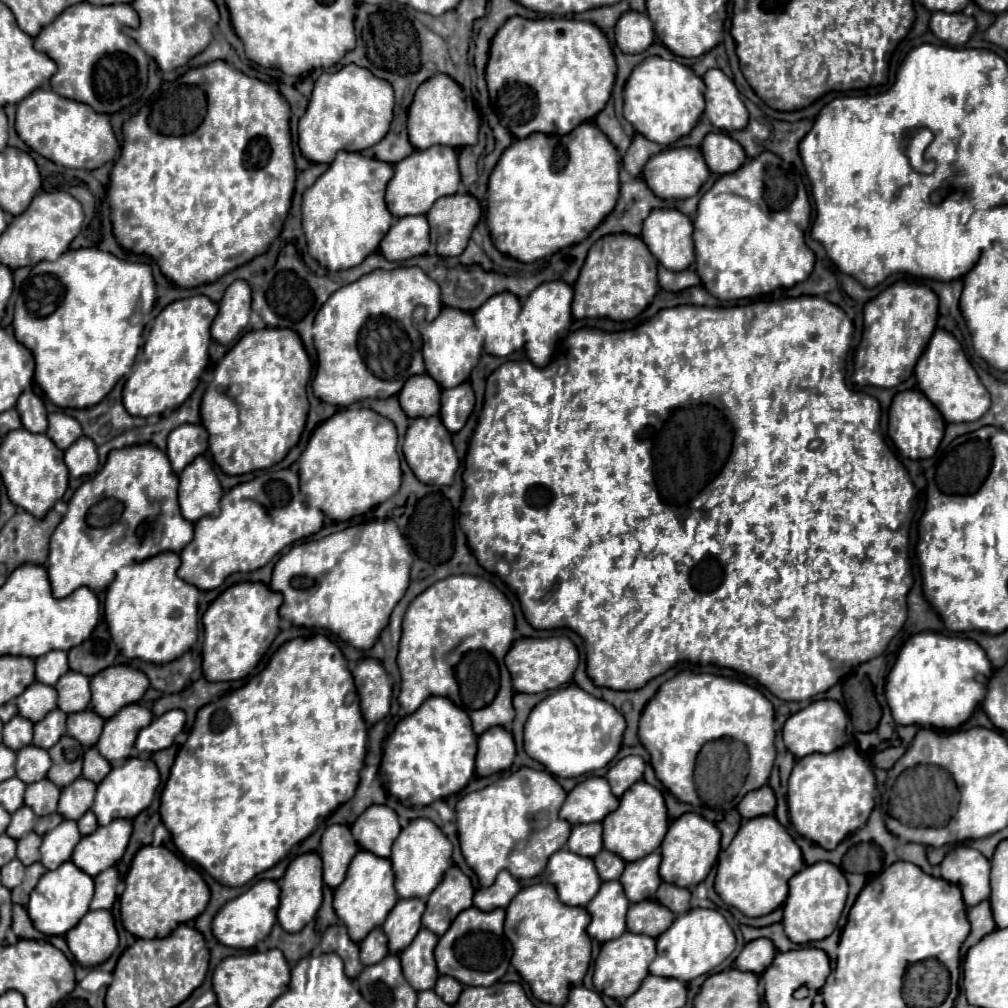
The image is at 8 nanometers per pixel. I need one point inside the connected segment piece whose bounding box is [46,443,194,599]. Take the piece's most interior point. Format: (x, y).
(79, 555)

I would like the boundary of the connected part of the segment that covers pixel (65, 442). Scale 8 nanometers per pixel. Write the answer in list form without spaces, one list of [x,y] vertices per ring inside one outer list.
[[[52,413],[48,415],[48,431],[46,435],[58,445],[58,449],[66,451],[80,435],[82,435],[82,427],[80,423],[64,413]]]

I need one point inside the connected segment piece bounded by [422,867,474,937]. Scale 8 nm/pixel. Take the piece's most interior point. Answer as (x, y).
(454, 894)

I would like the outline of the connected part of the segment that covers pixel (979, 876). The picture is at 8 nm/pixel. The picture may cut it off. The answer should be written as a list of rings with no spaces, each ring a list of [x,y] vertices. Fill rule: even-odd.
[[[956,847],[940,863],[940,877],[960,887],[968,907],[990,897],[990,861],[972,847]]]

